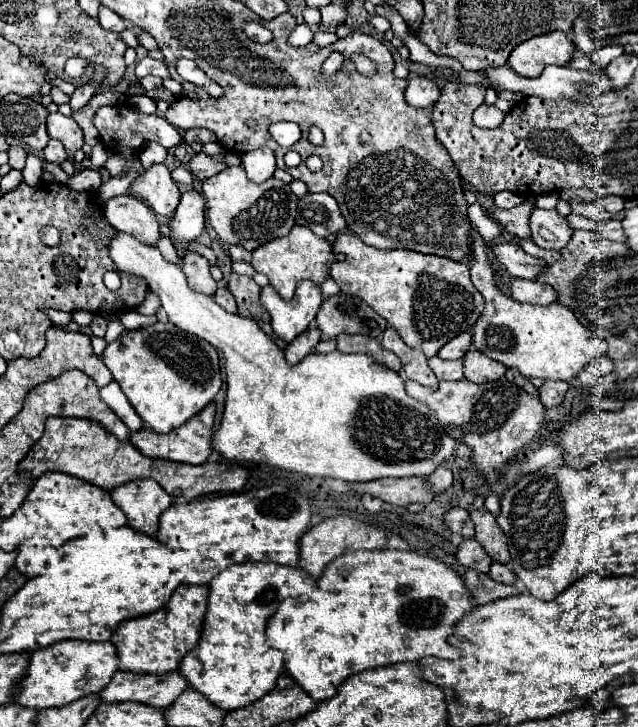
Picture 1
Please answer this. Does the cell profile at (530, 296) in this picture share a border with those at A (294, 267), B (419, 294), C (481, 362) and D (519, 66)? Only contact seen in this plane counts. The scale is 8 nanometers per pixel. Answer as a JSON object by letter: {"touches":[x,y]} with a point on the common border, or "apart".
{"A":"apart","B":"apart","C":"apart","D":"apart"}

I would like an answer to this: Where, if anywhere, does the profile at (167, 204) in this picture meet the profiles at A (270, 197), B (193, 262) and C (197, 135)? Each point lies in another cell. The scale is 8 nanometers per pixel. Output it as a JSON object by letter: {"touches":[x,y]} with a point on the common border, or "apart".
{"A":"apart","B":"apart","C":"apart"}

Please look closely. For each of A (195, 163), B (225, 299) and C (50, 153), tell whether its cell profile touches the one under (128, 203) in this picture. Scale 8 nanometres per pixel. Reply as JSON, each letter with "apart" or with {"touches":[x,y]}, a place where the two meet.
{"A":"apart","B":"apart","C":"apart"}

